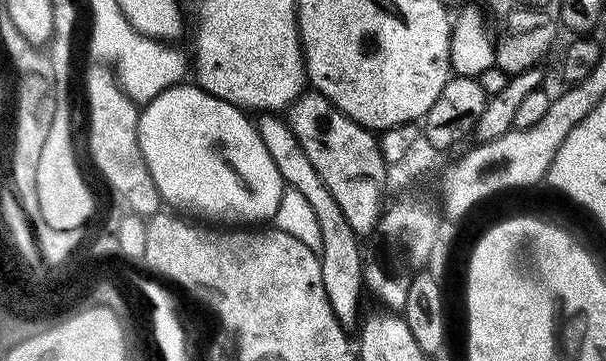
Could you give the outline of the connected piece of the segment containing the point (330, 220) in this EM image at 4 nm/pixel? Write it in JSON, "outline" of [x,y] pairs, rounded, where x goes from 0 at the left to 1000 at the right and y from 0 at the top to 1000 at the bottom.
{"outline":[[[457,310],[426,316],[431,319],[421,327],[424,374],[434,388],[434,410],[441,410],[441,432],[454,443],[454,465],[460,465],[465,507],[507,554],[520,593],[520,609],[525,612],[530,645],[526,712],[540,831],[564,903],[587,906],[592,892],[589,856],[596,848],[596,803],[599,814],[599,712],[596,715],[596,681],[589,673],[594,670],[592,651],[583,640],[579,620],[573,620],[573,598],[566,598],[559,565],[553,565],[553,543],[540,532],[540,510],[533,510],[526,476],[520,476],[520,454],[513,454],[507,421],[500,421],[500,399],[493,399],[475,335]]]}

